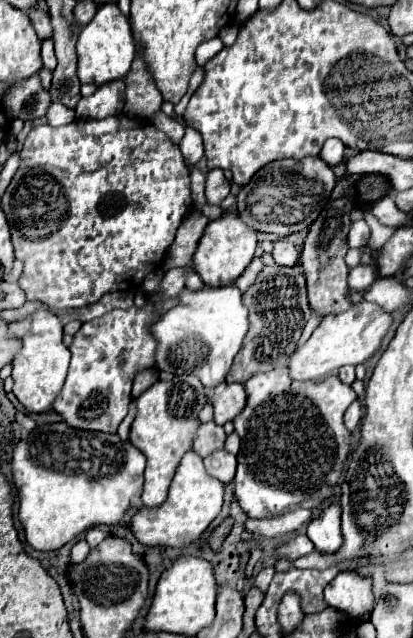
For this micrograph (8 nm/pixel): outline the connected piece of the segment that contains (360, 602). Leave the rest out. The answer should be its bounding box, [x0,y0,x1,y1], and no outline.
[324,573,374,621]

